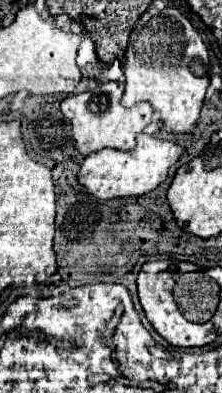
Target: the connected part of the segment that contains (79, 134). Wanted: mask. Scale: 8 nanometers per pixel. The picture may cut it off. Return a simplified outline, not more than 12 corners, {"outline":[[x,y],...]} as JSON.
{"outline":[[107,81],[69,95],[81,155],[129,151],[153,119],[151,103],[121,105],[125,83]]}

